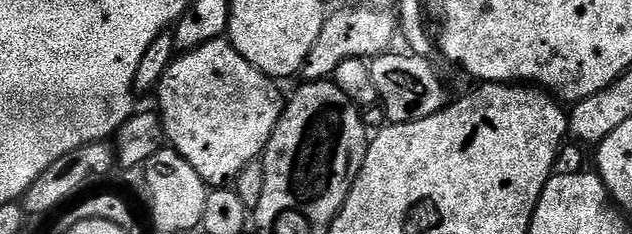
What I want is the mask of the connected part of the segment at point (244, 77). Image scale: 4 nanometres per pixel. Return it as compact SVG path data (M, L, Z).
M218 38L207 42L203 46L199 46L190 52L181 52L174 58L170 64L169 69L163 74L163 78L155 89L155 97L157 96L156 107L159 109L161 118L161 127L163 129L163 136L166 141L173 147L173 149L186 160L190 166L195 170L195 174L199 174L199 178L206 186L225 186L237 177L247 165L254 163L264 153L265 147L269 144L271 134L275 130L275 126L281 120L281 113L285 110L286 101L281 100L281 92L276 88L274 81L270 77L263 75L262 72L255 66L251 66L251 62L247 62L247 58L243 58L229 43L228 39Z

